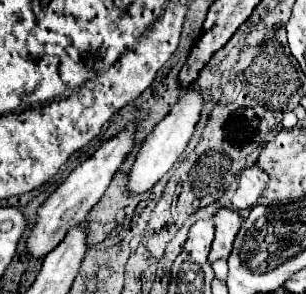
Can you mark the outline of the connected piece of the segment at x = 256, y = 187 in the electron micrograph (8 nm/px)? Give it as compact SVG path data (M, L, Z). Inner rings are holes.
M257 165L243 169L243 173L239 175L237 191L231 197L231 205L235 209L249 209L249 207L253 207L259 201L261 191L265 189L267 181L269 181L269 177Z

